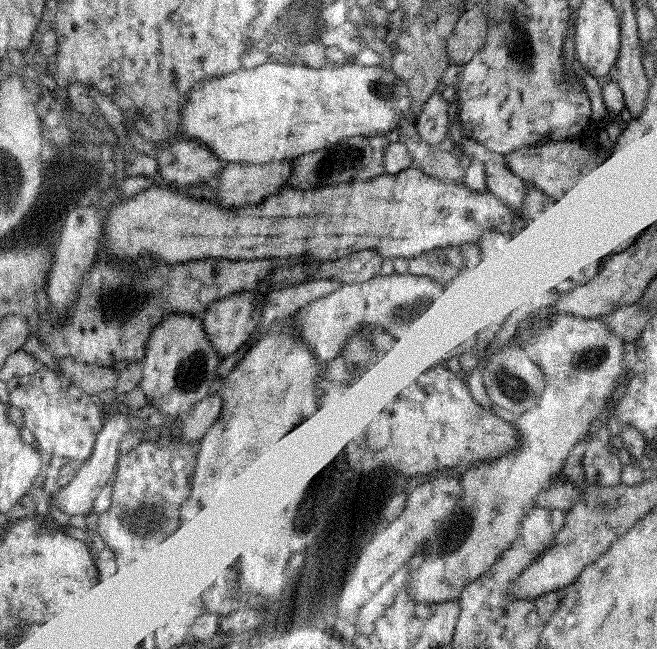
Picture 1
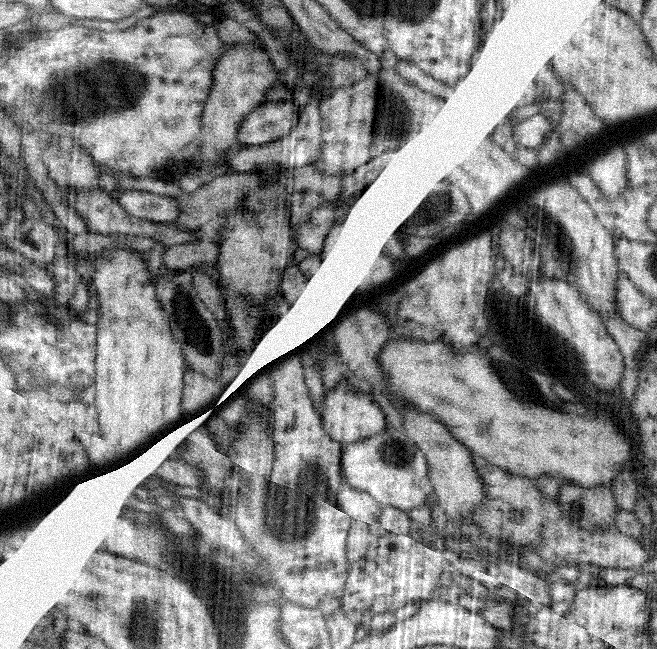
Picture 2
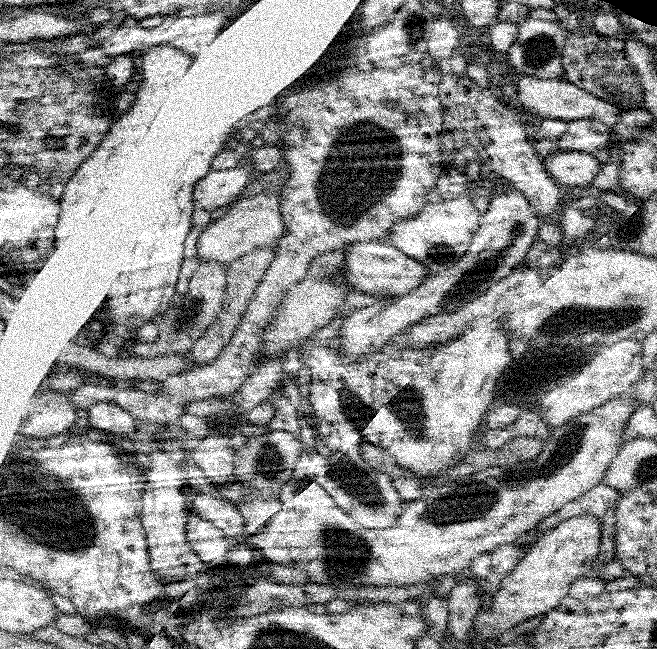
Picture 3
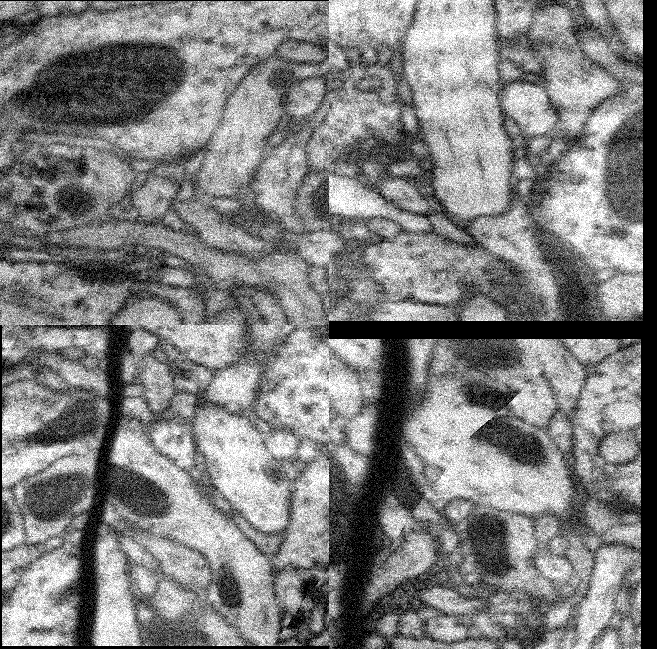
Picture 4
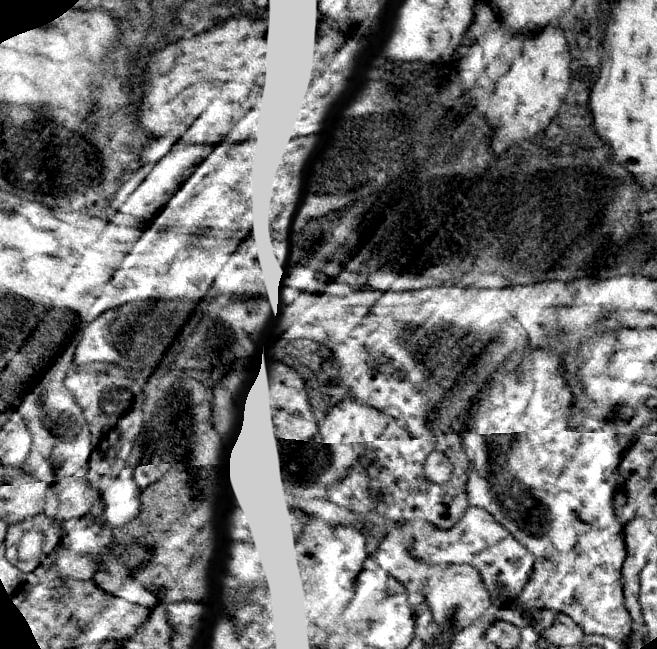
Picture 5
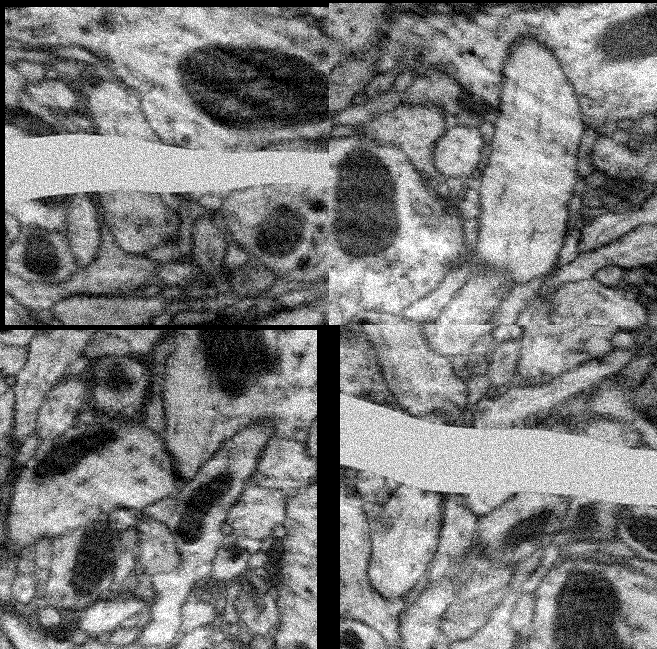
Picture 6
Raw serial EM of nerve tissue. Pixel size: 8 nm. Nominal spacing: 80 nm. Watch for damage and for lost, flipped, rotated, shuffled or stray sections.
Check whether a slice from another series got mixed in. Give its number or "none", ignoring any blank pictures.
5

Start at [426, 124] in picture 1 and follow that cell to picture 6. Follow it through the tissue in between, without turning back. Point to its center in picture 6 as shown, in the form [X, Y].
[210, 247]

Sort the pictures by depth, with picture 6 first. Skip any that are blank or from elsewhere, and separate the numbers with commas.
6, 4, 3, 2, 1

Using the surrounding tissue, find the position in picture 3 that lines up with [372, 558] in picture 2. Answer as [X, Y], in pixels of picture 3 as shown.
[463, 135]

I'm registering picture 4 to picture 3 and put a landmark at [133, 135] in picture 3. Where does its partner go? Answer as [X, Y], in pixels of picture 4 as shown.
[452, 115]

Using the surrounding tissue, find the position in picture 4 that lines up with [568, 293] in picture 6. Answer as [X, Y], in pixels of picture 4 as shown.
[427, 248]

